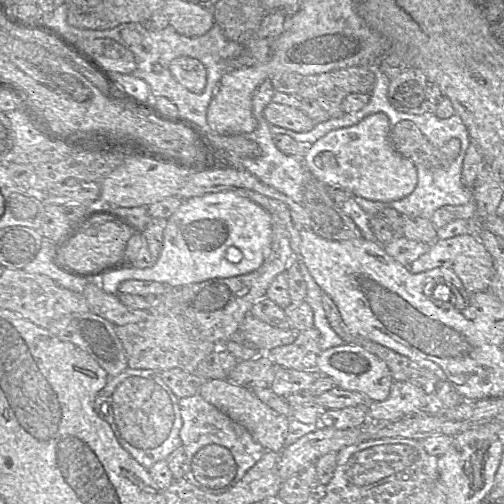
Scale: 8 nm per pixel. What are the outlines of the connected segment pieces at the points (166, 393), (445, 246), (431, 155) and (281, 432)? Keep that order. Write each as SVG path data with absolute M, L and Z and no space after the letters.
M128 367L117 376L109 378L94 402L97 414L111 426L121 446L146 469L157 461L165 460L182 444L179 436L183 424L179 407L180 398L164 383L161 372Z
M458 235L448 239L436 239L431 243L429 250L405 266L409 272L418 274L434 268L447 268L453 271L460 281L467 295L467 306L470 305L470 294L488 291L494 274L493 259L485 246L472 235Z
M409 120L390 125L389 138L395 150L415 166L447 169L460 153L460 141L451 138L442 147L435 147Z
M211 379L204 380L198 394L233 421L245 427L253 439L267 451L281 452L285 447L284 441L290 419L264 404L251 389L237 385L229 379Z

